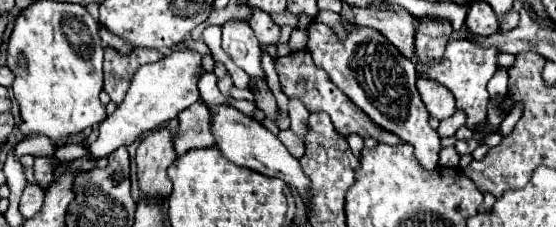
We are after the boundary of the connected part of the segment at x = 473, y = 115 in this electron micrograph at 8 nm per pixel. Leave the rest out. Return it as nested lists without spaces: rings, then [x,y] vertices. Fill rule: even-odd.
[[[450,39],[446,45],[446,51],[444,51],[444,57],[436,67],[416,67],[416,71],[420,75],[424,75],[428,79],[436,79],[444,87],[448,87],[456,97],[456,107],[466,111],[466,115],[468,115],[466,127],[476,129],[476,125],[486,119],[486,105],[490,99],[486,85],[498,69],[496,55],[498,55],[496,49],[478,49],[476,45],[470,45],[470,41],[466,41],[466,39]]]

